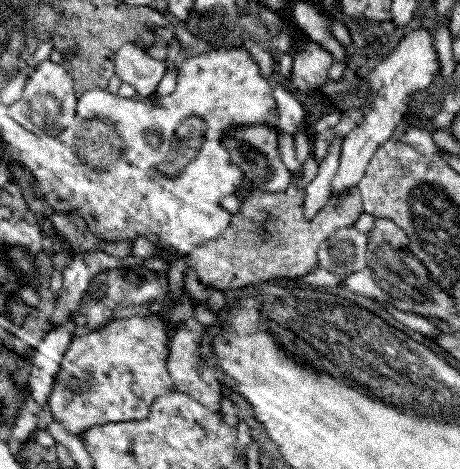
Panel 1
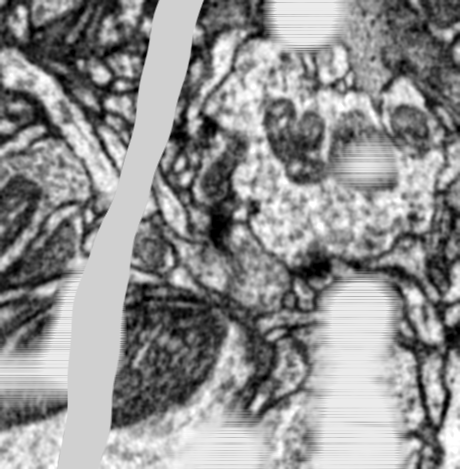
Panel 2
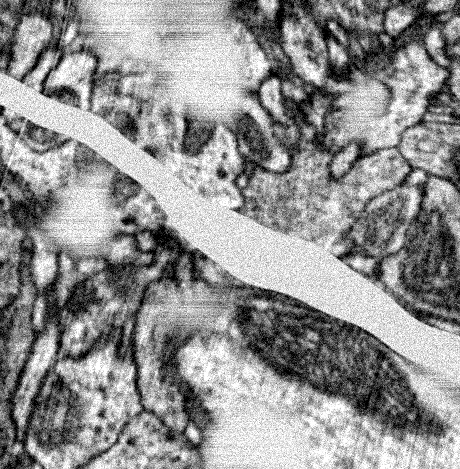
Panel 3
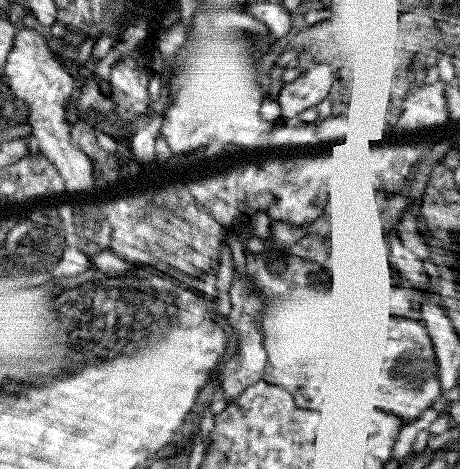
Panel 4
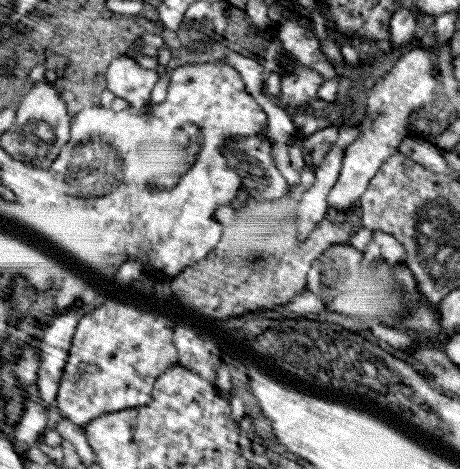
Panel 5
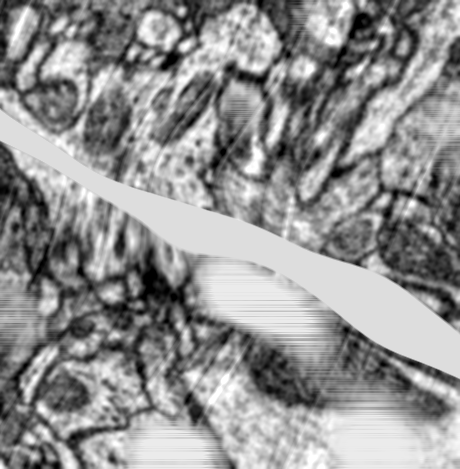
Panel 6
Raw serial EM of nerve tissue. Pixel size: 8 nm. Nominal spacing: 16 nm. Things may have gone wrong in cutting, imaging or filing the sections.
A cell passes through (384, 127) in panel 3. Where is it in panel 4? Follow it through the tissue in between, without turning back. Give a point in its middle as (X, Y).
(33, 72)

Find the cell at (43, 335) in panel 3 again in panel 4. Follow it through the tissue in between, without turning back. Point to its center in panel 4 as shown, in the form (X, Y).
(447, 350)

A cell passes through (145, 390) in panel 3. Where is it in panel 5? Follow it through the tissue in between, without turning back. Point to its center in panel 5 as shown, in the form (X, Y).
(197, 346)

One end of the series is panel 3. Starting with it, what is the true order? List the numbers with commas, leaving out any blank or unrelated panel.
3, 6, 4, 1, 5, 2

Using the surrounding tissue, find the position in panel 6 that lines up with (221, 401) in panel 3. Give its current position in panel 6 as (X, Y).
(220, 419)

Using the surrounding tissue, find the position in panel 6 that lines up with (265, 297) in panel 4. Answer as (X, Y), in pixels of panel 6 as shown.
(134, 342)

